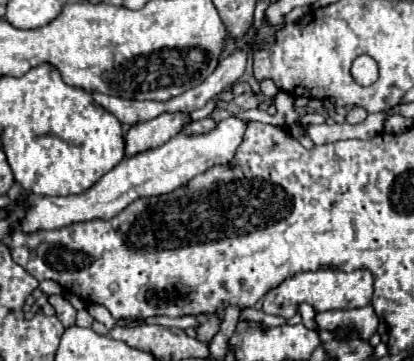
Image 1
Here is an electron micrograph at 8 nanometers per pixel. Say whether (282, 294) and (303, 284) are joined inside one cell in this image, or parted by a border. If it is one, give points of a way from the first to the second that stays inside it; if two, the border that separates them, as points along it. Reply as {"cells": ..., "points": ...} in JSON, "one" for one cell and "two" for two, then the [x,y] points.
{"cells":"one","points":[[292,289]]}

